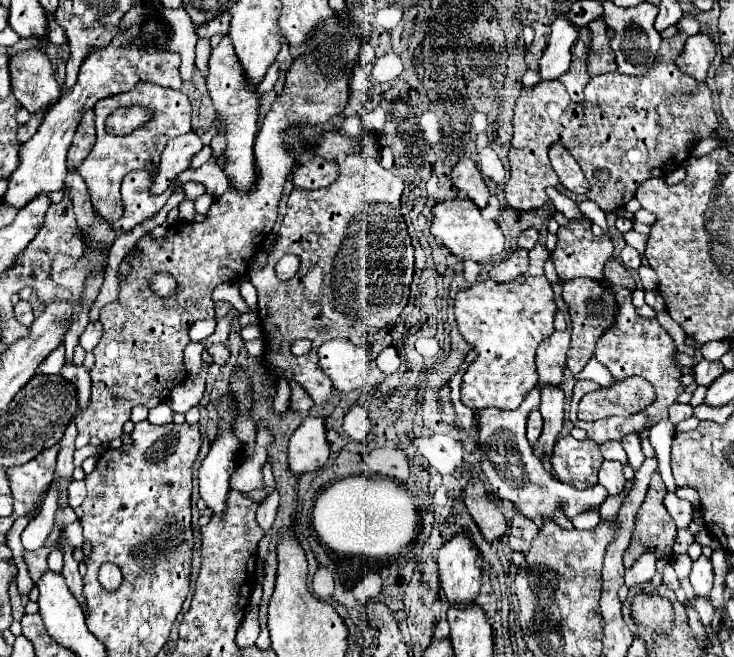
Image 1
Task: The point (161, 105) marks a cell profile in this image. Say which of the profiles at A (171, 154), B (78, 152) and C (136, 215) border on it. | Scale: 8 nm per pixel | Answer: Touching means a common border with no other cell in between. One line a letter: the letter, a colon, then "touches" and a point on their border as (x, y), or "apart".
A: touches (167, 143)
B: touches (94, 141)
C: touches (121, 198)

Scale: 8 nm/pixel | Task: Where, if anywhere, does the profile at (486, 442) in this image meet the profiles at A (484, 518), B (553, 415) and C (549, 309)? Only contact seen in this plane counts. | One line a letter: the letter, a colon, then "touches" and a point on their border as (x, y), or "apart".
A: touches (488, 490)
B: touches (540, 398)
C: touches (508, 409)

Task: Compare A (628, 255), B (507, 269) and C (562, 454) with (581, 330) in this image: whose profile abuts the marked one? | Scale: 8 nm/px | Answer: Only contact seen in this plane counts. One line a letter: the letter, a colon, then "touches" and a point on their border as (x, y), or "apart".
A: touches (624, 263)
B: apart
C: apart

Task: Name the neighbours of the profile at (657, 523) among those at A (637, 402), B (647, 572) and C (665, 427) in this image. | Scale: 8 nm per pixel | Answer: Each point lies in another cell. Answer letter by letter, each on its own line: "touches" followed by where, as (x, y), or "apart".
A: apart
B: touches (643, 553)
C: touches (662, 480)

